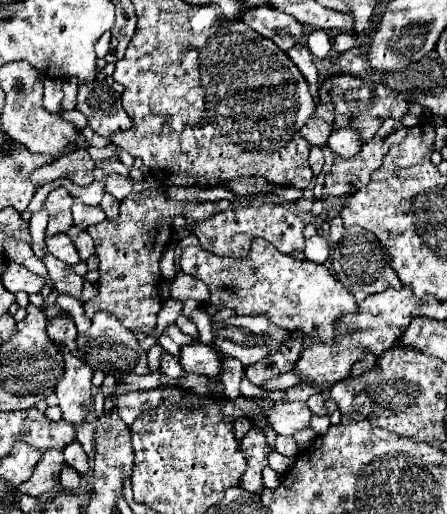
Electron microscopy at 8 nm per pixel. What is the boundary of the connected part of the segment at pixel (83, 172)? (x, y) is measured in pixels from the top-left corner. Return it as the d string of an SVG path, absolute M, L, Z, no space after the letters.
M80 148L68 156L54 160L54 164L34 168L30 174L32 176L30 182L36 186L42 186L42 184L52 182L56 178L65 178L78 186L90 186L92 184L92 172L94 172L94 162L88 156L88 152L84 148Z

